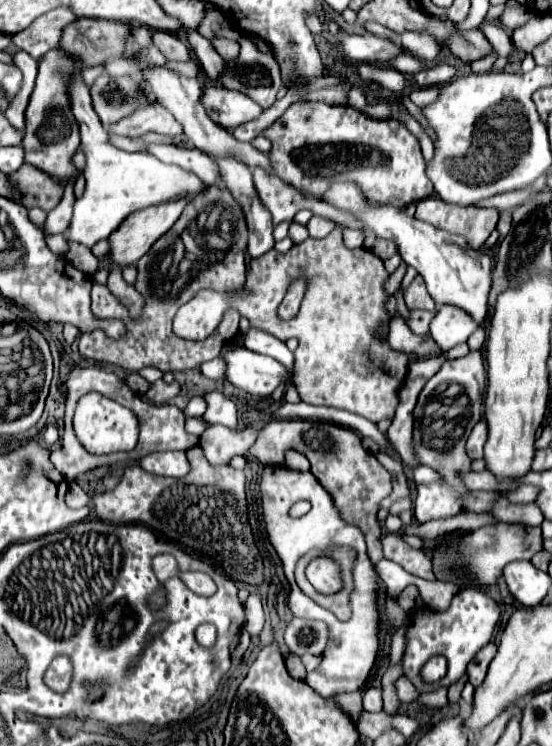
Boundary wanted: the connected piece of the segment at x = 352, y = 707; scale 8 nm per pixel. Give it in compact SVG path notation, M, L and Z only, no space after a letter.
M345 692L345 694L337 694L337 696L331 696L331 700L341 708L341 712L351 718L353 726L357 728L359 726L359 720L361 720L361 714L363 714L363 706L361 706L361 692Z

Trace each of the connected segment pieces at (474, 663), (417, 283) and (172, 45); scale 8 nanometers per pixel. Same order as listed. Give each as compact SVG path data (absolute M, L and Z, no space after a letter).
M489 642L489 644L483 646L483 650L479 650L479 654L469 662L467 674L469 674L469 682L471 682L475 688L485 680L487 666L489 666L489 662L493 660L495 652L497 652L497 646L495 646L493 642Z
M415 276L415 280L409 284L409 288L405 288L403 292L405 296L405 304L407 308L421 308L421 310L435 310L435 302L429 298L425 282Z
M153 30L153 44L163 52L163 56L171 62L189 62L191 60L191 52L185 46L185 42L181 42L177 36L173 36L171 32L163 32L163 30Z

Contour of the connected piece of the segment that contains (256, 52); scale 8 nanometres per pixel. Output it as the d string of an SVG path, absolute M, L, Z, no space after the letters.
M241 36L239 46L239 56L225 62L219 84L227 90L239 90L249 98L255 98L259 106L269 108L281 88L279 66L275 58L271 54L263 54L253 40Z

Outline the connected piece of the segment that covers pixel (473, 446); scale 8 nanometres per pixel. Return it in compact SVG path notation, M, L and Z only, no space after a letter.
M481 420L473 428L473 432L471 432L469 440L467 440L467 454L471 454L473 460L483 458L483 446L485 446L485 442L487 442L487 422Z

